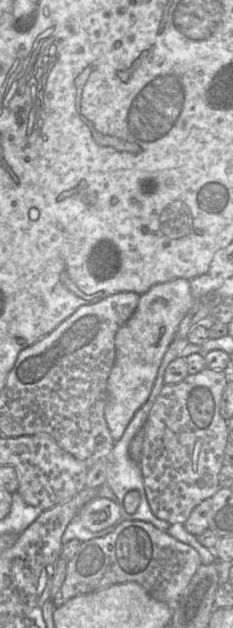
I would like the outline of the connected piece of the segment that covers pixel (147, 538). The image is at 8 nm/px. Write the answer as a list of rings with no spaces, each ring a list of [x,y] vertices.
[[[120,520],[115,529],[103,537],[81,542],[76,554],[67,562],[62,587],[52,599],[59,607],[69,599],[112,584],[137,582],[150,596],[175,610],[185,589],[202,564],[199,553],[188,544],[141,520]]]

